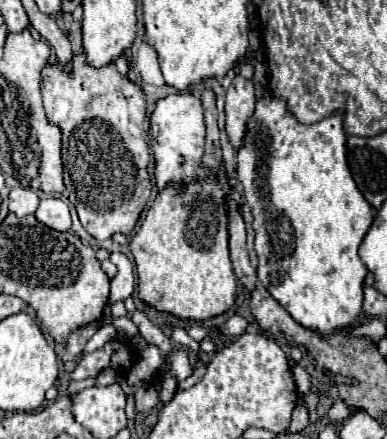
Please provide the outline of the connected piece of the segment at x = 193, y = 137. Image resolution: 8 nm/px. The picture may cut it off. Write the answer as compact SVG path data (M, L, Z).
M176 92L156 100L156 108L150 114L150 148L154 152L154 174L158 188L166 188L170 182L188 184L198 178L202 172L200 164L204 154L204 132L204 112L198 96L190 92Z

